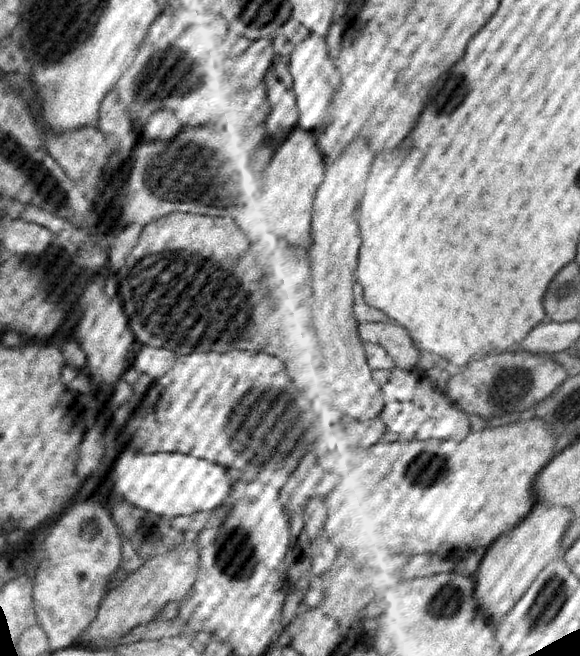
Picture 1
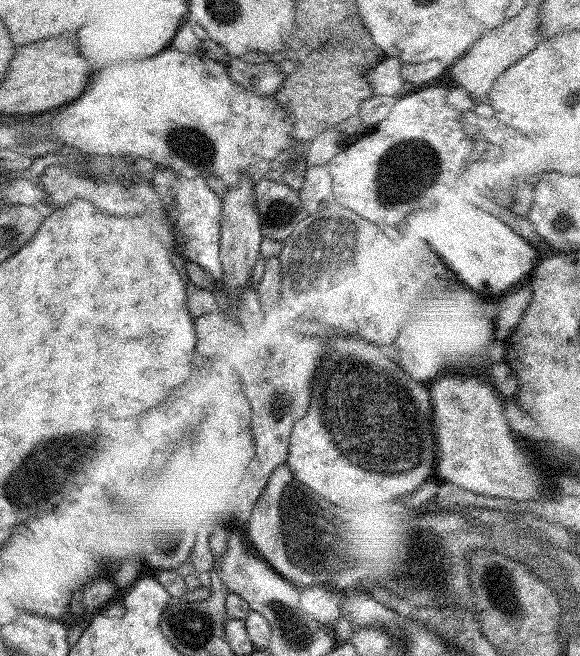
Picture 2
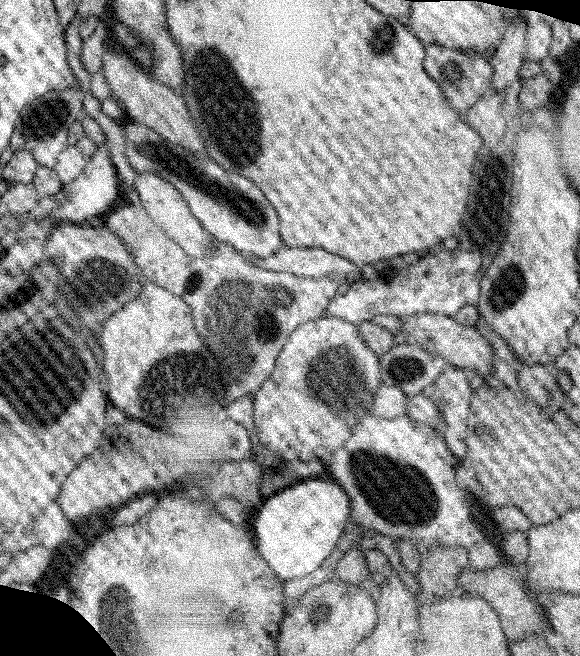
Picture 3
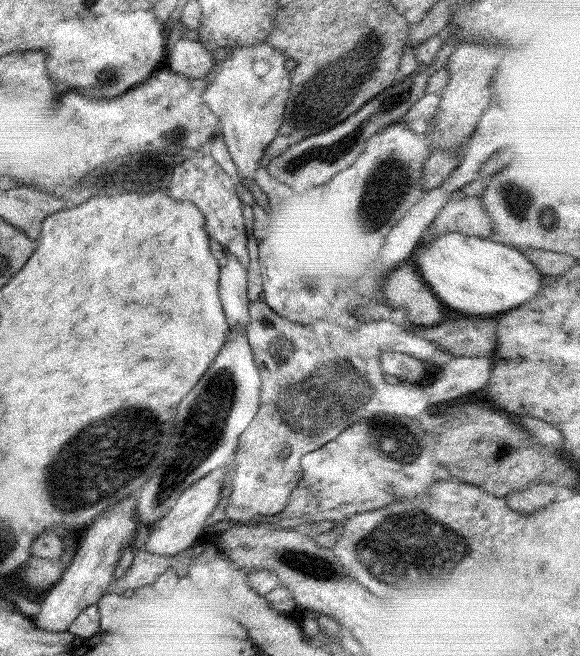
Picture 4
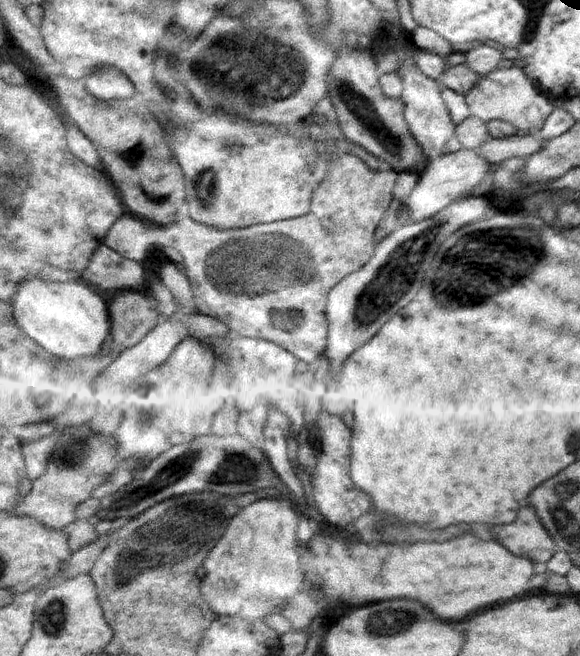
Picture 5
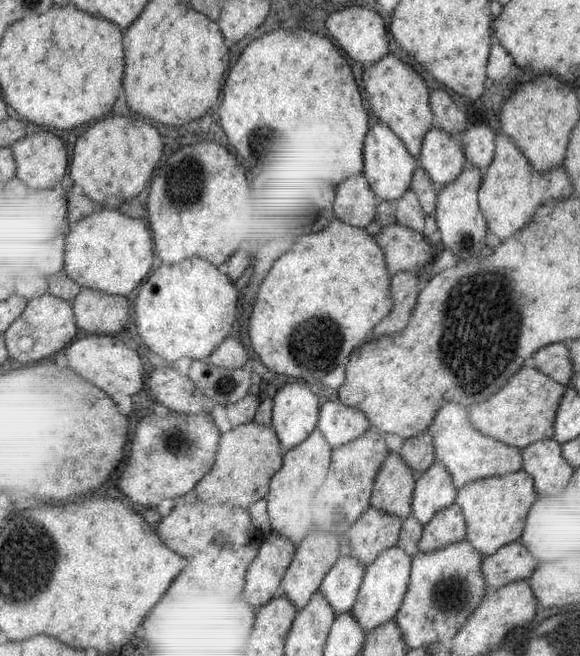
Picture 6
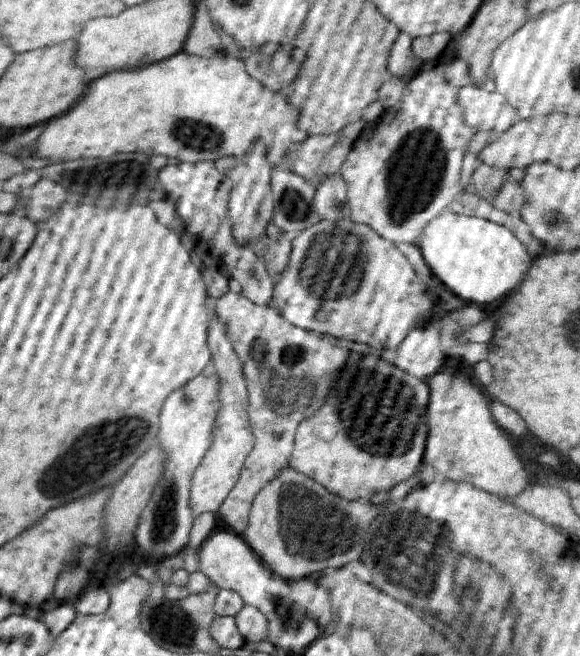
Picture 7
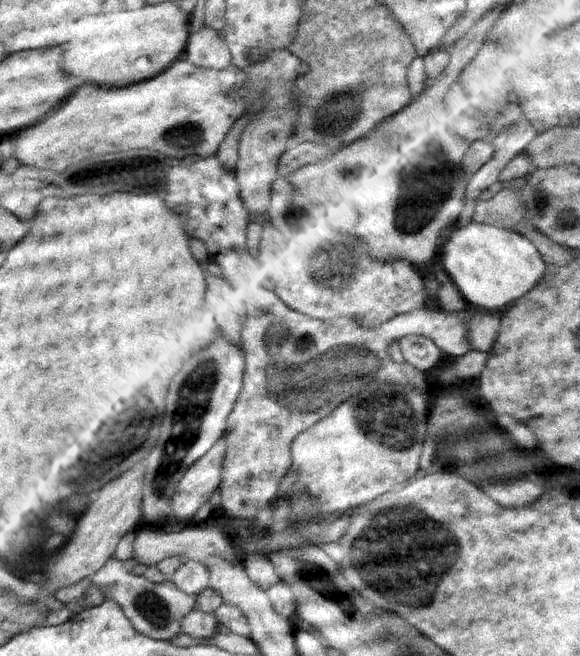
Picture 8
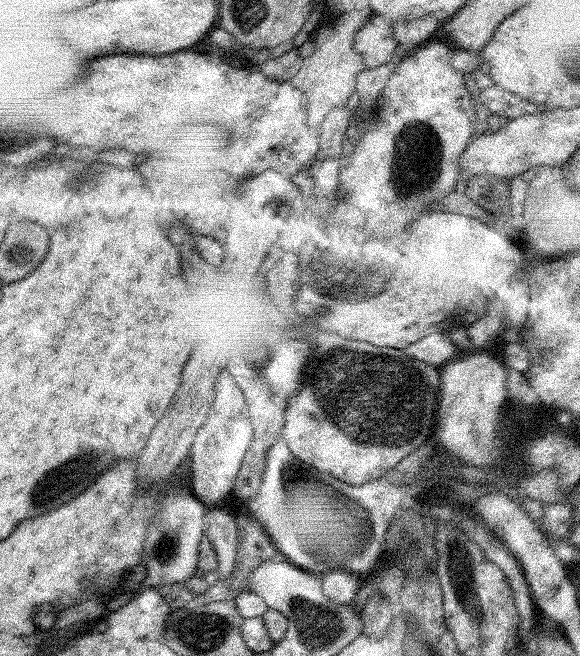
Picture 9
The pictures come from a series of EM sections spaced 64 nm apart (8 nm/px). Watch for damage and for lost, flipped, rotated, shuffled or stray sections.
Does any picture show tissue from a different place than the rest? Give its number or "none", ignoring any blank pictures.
6

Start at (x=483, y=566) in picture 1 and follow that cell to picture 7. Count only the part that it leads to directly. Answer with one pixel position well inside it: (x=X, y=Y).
(x=141, y=36)

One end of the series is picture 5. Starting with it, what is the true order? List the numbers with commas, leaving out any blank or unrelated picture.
5, 4, 8, 3, 7, 2, 9, 1

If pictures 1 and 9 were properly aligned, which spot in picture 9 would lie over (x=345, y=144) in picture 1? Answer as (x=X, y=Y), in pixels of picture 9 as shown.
(x=168, y=467)

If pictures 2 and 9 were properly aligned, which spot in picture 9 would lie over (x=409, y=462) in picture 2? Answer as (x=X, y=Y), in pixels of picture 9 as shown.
(x=406, y=431)

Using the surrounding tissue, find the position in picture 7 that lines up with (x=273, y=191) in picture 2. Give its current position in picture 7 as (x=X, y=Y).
(x=287, y=182)

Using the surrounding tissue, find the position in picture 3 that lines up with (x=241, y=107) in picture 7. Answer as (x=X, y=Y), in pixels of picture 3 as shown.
(x=516, y=347)

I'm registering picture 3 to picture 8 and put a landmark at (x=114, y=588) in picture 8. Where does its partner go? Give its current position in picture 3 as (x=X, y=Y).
(x=77, y=84)

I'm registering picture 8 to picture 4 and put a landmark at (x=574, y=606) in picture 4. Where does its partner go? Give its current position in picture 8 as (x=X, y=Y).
(x=572, y=608)

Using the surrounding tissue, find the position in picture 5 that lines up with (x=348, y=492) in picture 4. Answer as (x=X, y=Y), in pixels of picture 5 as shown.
(x=278, y=160)

